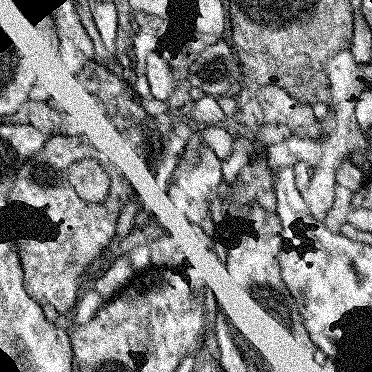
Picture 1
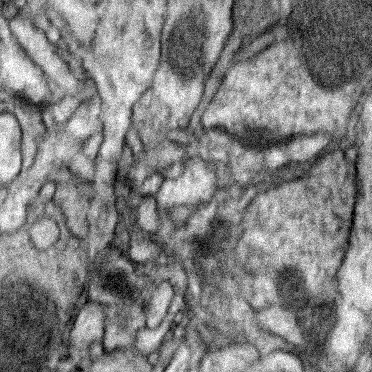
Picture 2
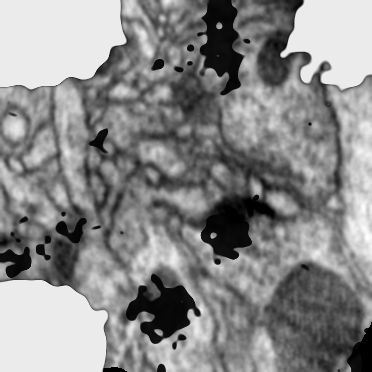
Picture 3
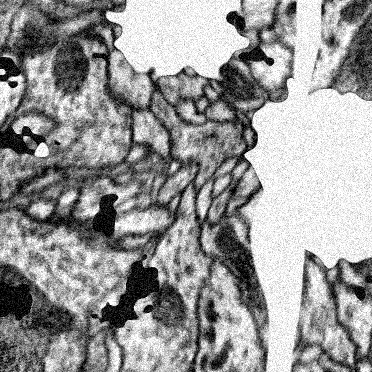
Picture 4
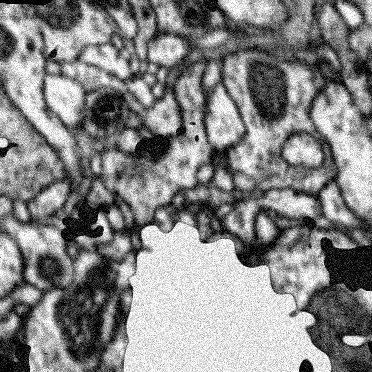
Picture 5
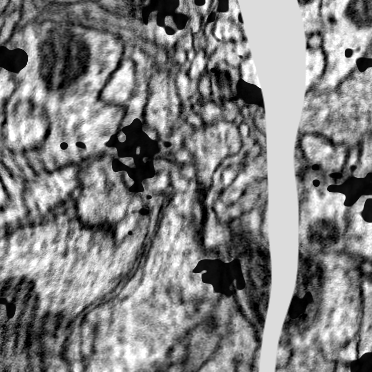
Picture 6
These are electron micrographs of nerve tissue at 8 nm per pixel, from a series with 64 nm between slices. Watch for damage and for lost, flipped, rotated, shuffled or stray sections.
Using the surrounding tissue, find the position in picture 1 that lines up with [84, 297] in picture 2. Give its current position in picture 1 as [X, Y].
[228, 41]

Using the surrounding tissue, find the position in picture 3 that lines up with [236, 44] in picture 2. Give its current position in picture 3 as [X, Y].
[218, 305]

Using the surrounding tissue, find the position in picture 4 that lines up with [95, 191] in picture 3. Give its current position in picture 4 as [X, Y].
[218, 211]

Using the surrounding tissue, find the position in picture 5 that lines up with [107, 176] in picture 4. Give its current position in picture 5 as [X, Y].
[243, 205]

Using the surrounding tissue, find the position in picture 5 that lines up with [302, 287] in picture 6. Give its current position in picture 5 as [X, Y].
[72, 323]

